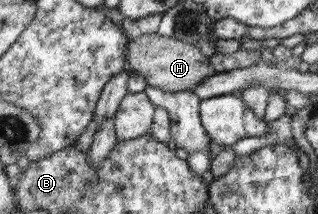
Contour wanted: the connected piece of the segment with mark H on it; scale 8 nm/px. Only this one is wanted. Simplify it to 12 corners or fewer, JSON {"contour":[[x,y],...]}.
{"contour":[[155,33],[129,40],[127,70],[192,91],[216,73],[197,46]]}

